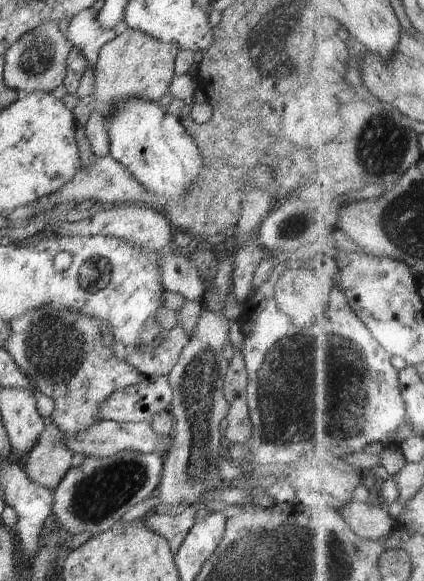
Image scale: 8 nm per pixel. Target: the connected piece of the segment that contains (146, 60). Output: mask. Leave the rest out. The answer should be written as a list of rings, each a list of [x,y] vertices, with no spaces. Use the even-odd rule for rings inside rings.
[[[129,27],[113,40],[106,42],[99,49],[94,70],[95,111],[101,113],[106,120],[114,104],[121,99],[141,97],[158,101],[169,91],[179,48],[177,43],[161,42],[143,31]]]

